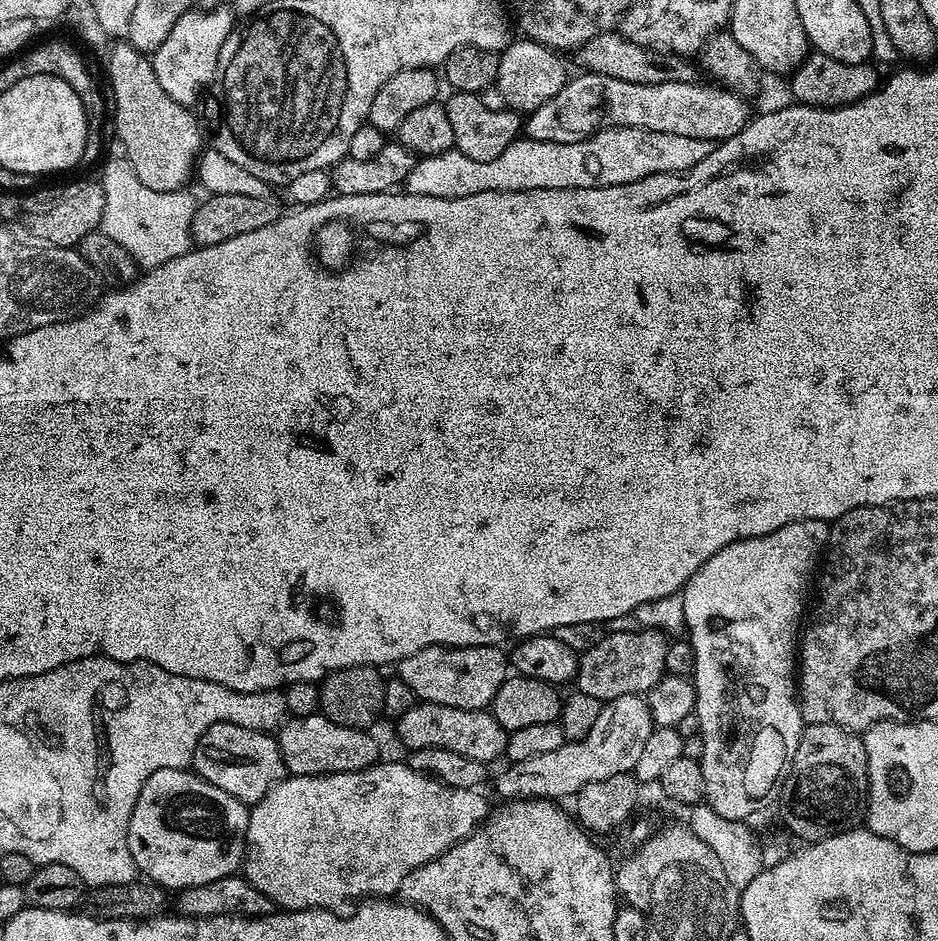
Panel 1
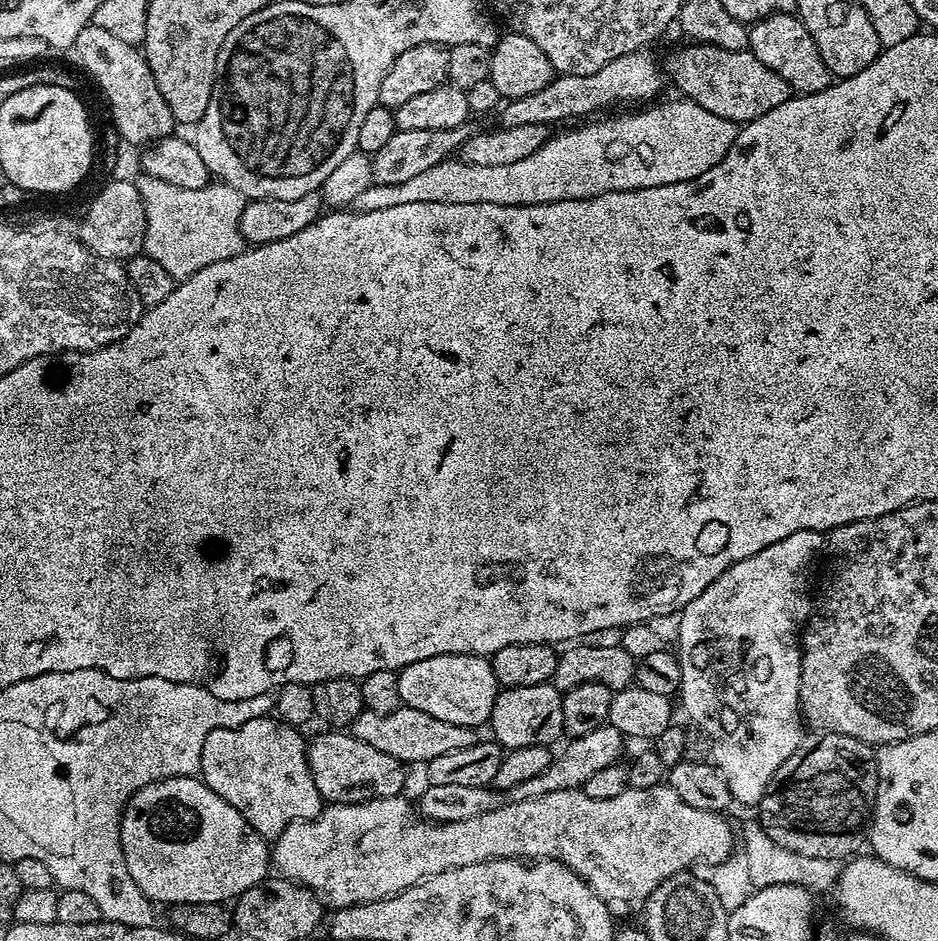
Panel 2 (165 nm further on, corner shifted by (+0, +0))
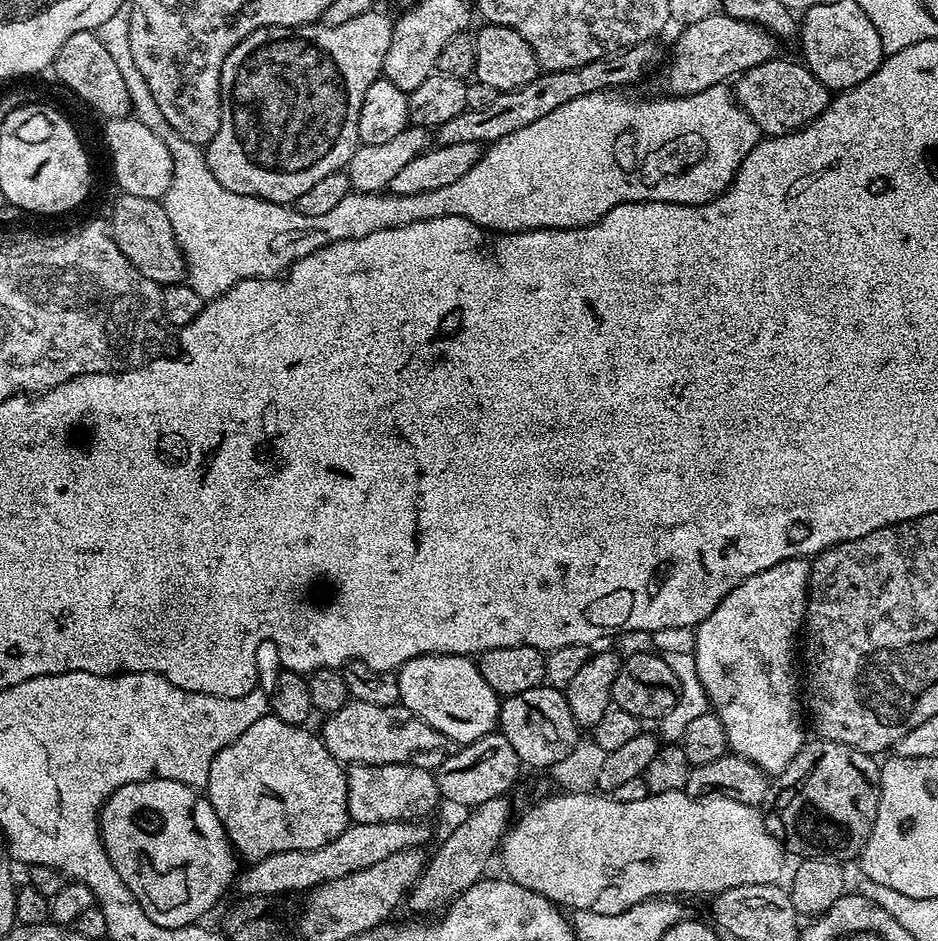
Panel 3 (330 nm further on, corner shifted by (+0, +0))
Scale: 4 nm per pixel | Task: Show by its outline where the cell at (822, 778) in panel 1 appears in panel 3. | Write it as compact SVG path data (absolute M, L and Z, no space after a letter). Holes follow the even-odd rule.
M823 738L815 739L809 739L799 754L792 759L790 766L786 766L786 770L775 777L770 805L772 804L772 812L776 815L777 822L780 823L780 832L778 828L779 839L791 855L793 852L794 855L798 856L796 858L831 858L833 861L845 862L844 860L850 859L851 856L852 859L859 857L860 853L864 851L864 843L868 841L868 836L872 832L876 811L878 810L878 798L880 797L880 764L877 761L872 761L875 759L869 753L859 752L857 748L851 748L842 742L834 742Z

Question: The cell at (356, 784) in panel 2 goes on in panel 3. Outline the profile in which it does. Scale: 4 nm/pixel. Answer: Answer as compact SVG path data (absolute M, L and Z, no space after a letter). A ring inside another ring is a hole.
M354 764L354 765L351 765L351 767L349 767L347 769L346 777L348 779L348 818L352 824L386 824L388 822L394 822L395 820L411 821L413 818L420 818L420 817L416 817L416 816L424 816L427 814L427 812L434 811L436 808L436 803L438 803L438 802L441 803L441 800L442 800L440 791L438 790L438 786L436 785L435 775L433 775L433 773L431 771L429 771L429 769L419 768L418 766L414 766L413 764Z

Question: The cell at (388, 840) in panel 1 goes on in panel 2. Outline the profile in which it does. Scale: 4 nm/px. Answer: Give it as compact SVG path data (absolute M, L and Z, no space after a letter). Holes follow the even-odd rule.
M661 782L649 788L633 788L629 786L625 792L618 794L618 798L605 798L598 802L598 798L586 798L586 794L579 788L570 790L554 790L550 794L542 794L542 798L530 798L529 800L514 800L506 802L498 810L490 810L490 814L478 814L478 818L466 818L462 822L429 822L418 815L417 809L407 800L407 795L391 796L381 800L364 800L361 804L333 804L325 807L320 815L312 820L298 820L296 823L286 826L280 837L271 845L270 860L281 877L300 884L303 888L310 888L317 893L329 909L352 908L356 904L369 904L375 900L384 900L387 896L397 896L410 886L419 884L430 876L437 876L451 868L461 868L477 864L483 860L502 860L505 858L535 858L536 860L558 860L566 865L572 872L576 872L584 879L592 889L597 892L605 902L612 900L637 900L643 902L648 899L657 886L667 876L673 876L676 872L691 869L695 860L712 860L719 862L728 858L733 851L732 832L724 822L725 817L715 812L706 810L694 810L694 806L686 806L678 794L668 787L667 783Z

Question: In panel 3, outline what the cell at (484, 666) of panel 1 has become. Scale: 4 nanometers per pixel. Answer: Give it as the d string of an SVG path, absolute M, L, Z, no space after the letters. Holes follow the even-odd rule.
M419 656L408 660L398 670L400 681L400 703L422 718L434 730L446 734L453 745L473 744L478 738L490 734L497 727L500 719L501 697L490 690L486 678L482 678L480 665L475 659L466 656Z

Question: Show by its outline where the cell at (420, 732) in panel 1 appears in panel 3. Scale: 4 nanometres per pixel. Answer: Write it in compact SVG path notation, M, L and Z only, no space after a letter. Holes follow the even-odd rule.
M349 699L342 710L327 717L322 731L326 750L341 765L354 764L413 764L419 768L436 769L450 755L446 734L434 730L403 704L370 706L370 702Z

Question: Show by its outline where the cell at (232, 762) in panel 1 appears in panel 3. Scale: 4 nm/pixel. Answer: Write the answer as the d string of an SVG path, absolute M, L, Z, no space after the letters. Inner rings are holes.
M269 714L254 722L242 738L234 738L230 746L218 750L214 762L210 762L206 795L237 857L245 856L248 862L255 862L286 850L314 850L326 846L350 827L345 769L326 750L323 739L308 730Z

